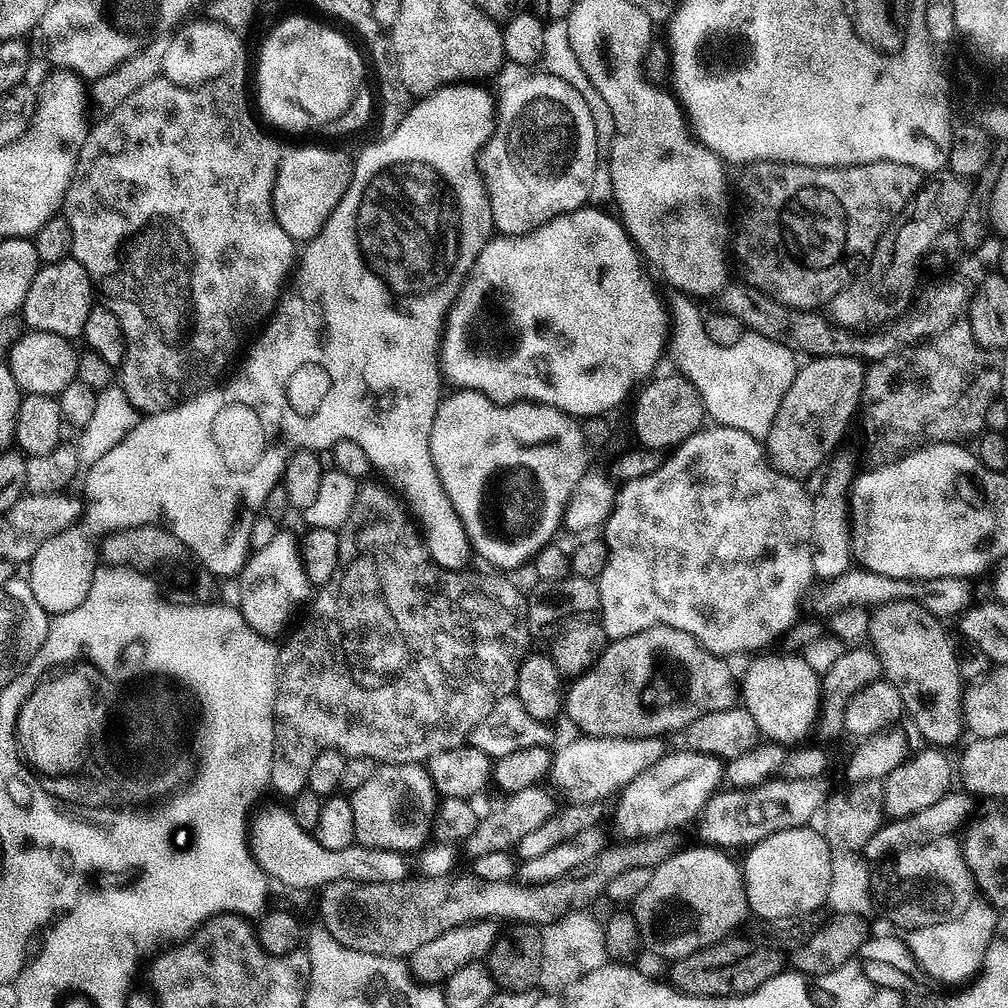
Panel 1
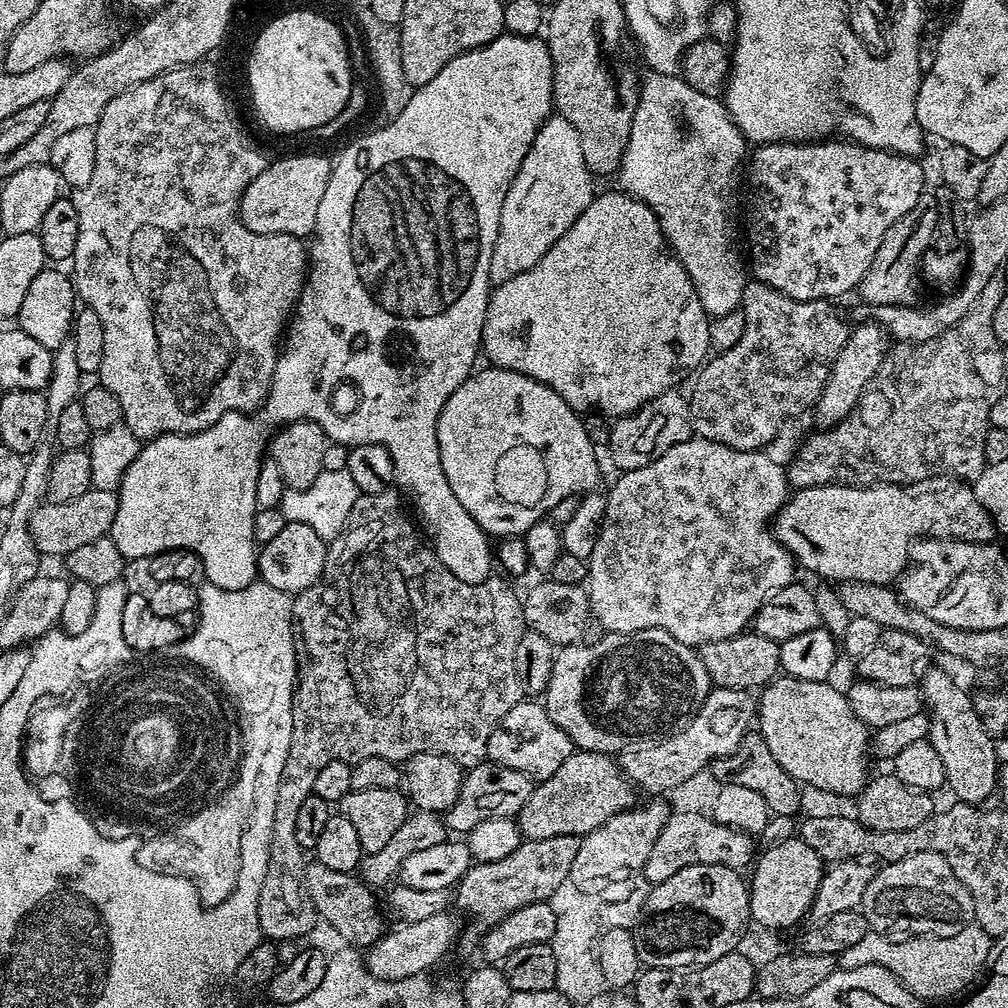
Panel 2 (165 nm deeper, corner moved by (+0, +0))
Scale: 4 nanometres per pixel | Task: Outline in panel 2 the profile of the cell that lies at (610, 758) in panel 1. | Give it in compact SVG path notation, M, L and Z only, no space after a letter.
M713 687L706 702L696 715L679 730L657 739L655 742L633 744L619 753L620 770L641 793L667 794L686 778L707 769L714 761L730 754L738 742L750 731L750 725L758 712L758 704L752 692Z

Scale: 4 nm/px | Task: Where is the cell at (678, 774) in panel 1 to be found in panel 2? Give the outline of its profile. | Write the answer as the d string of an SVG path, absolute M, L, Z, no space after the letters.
M663 799L649 800L652 800L649 804L641 803L614 814L614 818L602 822L598 830L581 839L570 877L570 883L578 886L578 890L596 894L607 881L622 882L622 878L635 876L643 869L646 858L650 858L650 850L654 850L654 842L658 834L662 834L662 826L666 826L670 815L669 805Z

